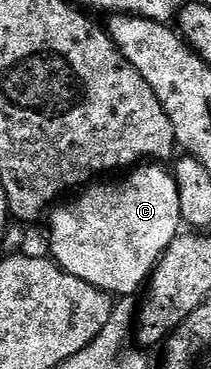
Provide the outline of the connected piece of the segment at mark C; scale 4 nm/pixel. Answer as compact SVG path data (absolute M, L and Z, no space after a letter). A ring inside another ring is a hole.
M145 162L131 169L125 175L128 177L117 184L93 183L72 198L77 200L53 207L50 212L52 221L48 224L51 259L76 278L82 278L82 282L90 282L90 286L100 288L103 292L117 297L135 297L147 285L162 254L182 228L176 177L164 168L167 167L160 162Z

